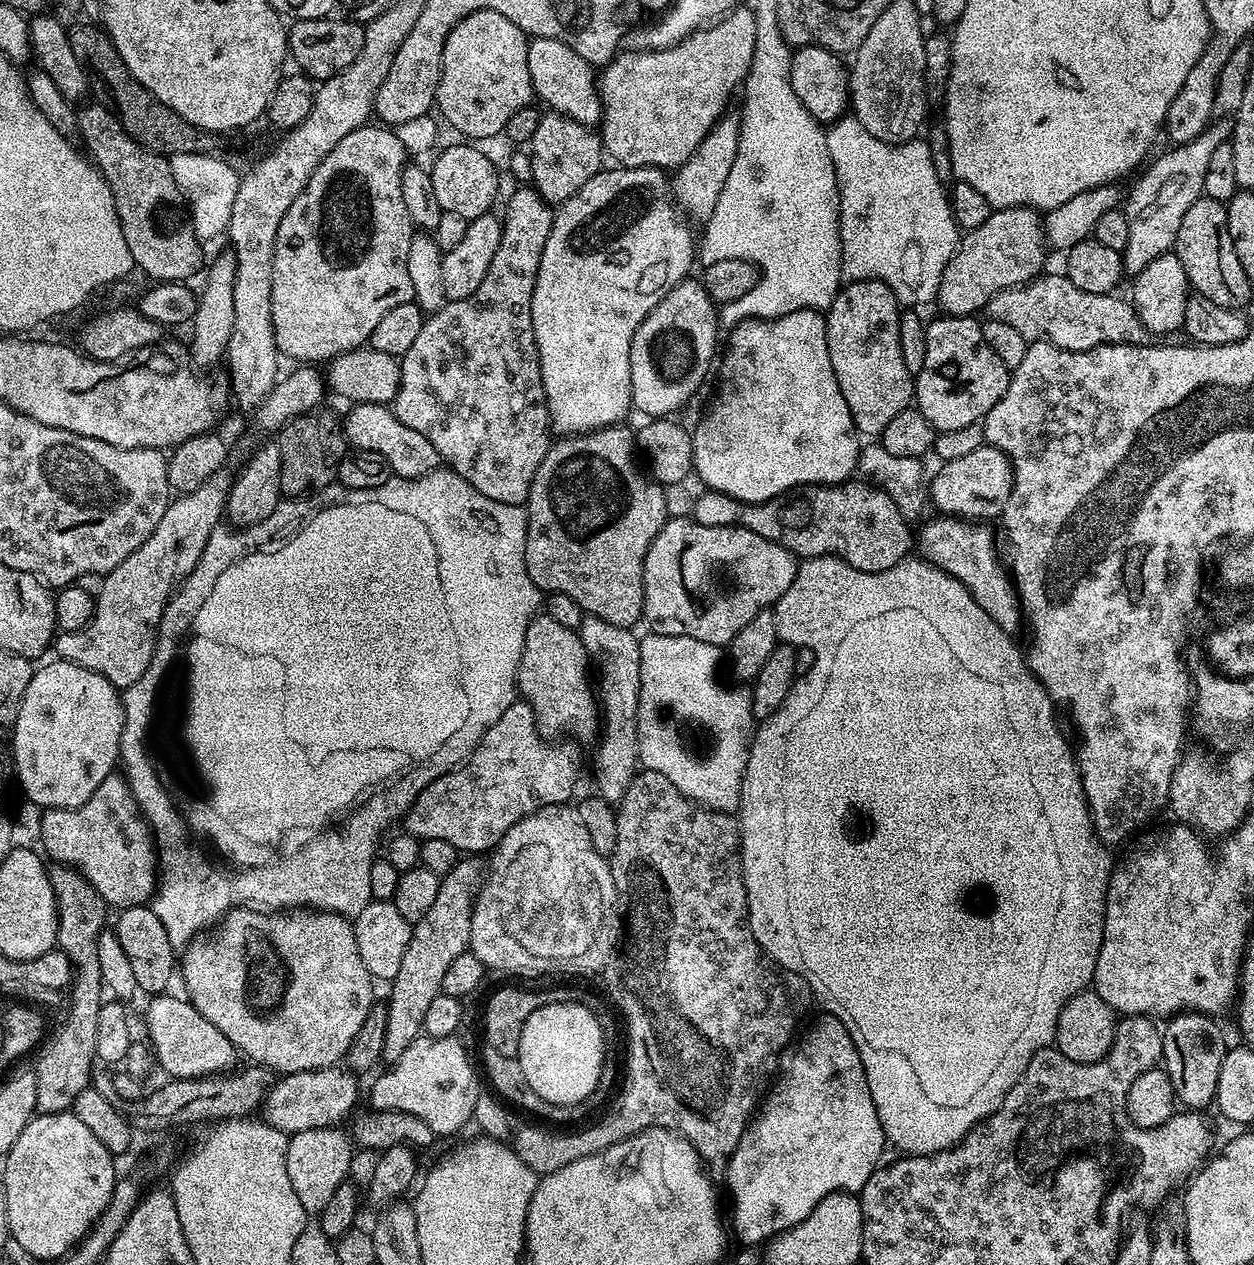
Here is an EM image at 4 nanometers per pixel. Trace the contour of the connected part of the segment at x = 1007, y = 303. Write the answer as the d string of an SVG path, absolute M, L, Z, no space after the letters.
M1041 274L1035 280L1031 280L1029 284L1020 284L1017 288L1007 288L994 294L994 298L990 298L986 309L987 319L1006 322L1011 328L1018 330L1018 334L1022 334L1022 338L1026 338L1029 342L1046 340L1054 346L1065 348L1071 352L1090 350L1103 344L1149 343L1150 334L1146 330L1146 326L1142 326L1138 314L1127 299L1119 300L1119 295L1116 294L1106 296L1086 294L1086 290L1078 290L1078 286L1074 286L1074 282L1070 282L1067 276L1063 274L1048 275Z

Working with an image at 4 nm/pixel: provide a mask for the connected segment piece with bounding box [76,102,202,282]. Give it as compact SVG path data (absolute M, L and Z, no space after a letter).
M85 103L85 108L81 107L76 113L78 134L84 138L83 147L90 153L91 159L106 178L114 194L116 213L120 218L123 233L126 234L126 244L130 246L133 265L139 271L141 268L152 282L191 281L191 276L200 268L202 241L196 237L192 217L188 215L188 205L180 193L178 182L174 182L174 174L170 170L168 160L163 155L142 147L130 134L126 134L122 122L108 105L91 103Z

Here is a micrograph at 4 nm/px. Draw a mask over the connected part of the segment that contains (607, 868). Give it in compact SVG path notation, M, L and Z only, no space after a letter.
M568 804L546 806L514 822L514 826L506 830L490 853L484 884L472 908L470 951L484 963L485 969L588 976L591 972L602 971L607 964L609 967L621 932L611 863L594 850L594 842L590 842L590 834L586 834L586 826L582 826L582 818L578 818L575 807Z

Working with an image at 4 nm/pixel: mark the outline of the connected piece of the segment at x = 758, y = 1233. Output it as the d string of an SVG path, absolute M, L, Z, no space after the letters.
M831 1014L823 1015L818 1017L804 1033L801 1031L789 1043L788 1047L781 1052L778 1065L779 1075L775 1077L770 1091L763 1097L762 1103L759 1105L758 1111L753 1115L748 1129L742 1134L734 1154L728 1159L726 1177L728 1176L728 1192L732 1195L730 1228L734 1236L734 1231L736 1231L737 1238L744 1244L759 1244L760 1246L781 1235L784 1231L789 1231L798 1226L827 1195L835 1192L849 1192L853 1194L861 1192L866 1186L870 1174L874 1174L874 1170L881 1163L880 1155L883 1154L884 1148L886 1149L882 1122L878 1122L878 1110L874 1106L874 1098L870 1098L870 1082L866 1078L866 1070L862 1066L862 1058L860 1057L860 1051L856 1048L854 1038L850 1034L848 1027L837 1016Z

